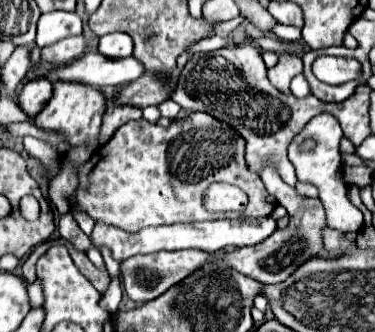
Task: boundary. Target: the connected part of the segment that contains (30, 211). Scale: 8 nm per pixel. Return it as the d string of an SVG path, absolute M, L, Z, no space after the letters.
M26 196L26 198L22 200L22 214L24 214L26 218L30 218L30 220L36 220L36 218L38 218L38 212L40 212L38 202L36 202L32 196Z

